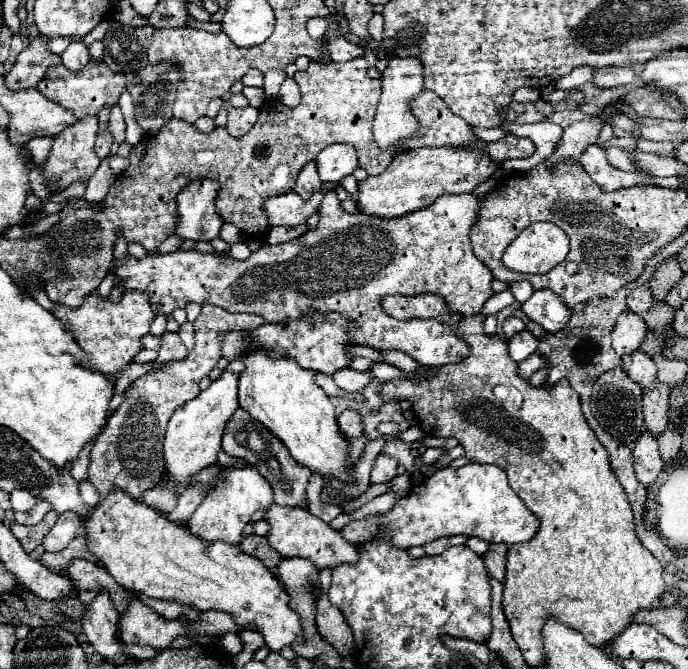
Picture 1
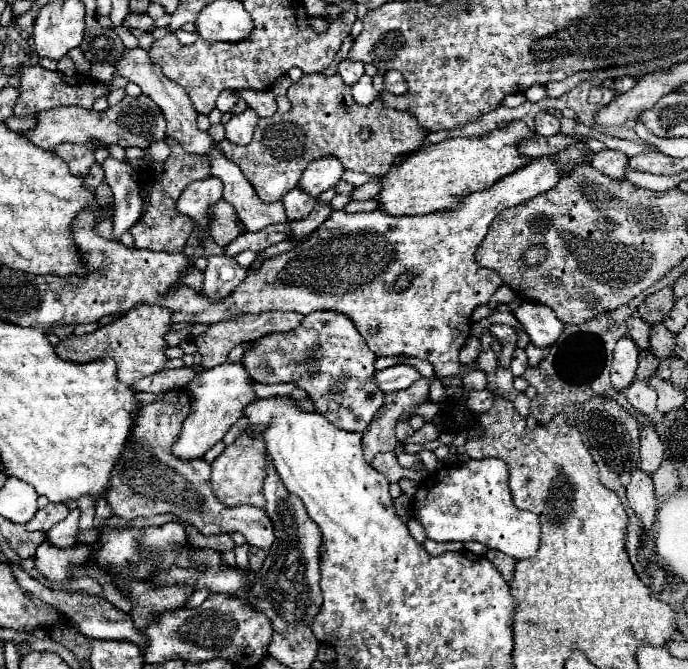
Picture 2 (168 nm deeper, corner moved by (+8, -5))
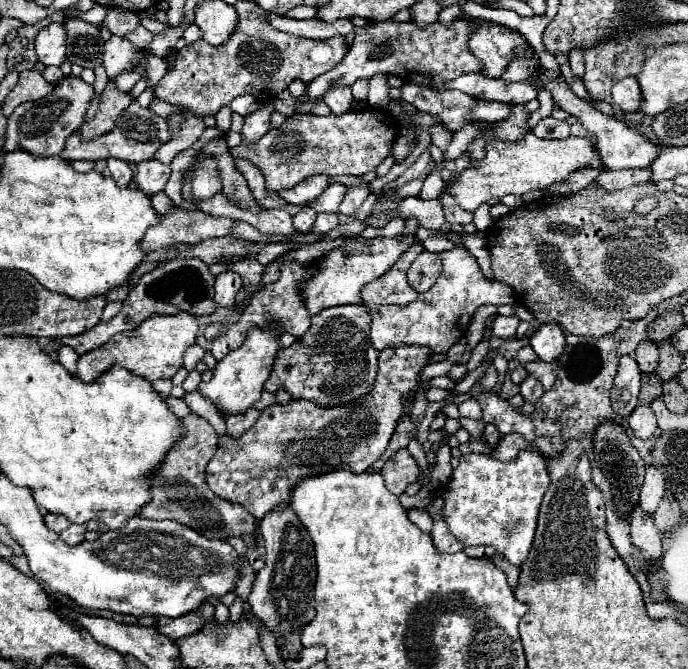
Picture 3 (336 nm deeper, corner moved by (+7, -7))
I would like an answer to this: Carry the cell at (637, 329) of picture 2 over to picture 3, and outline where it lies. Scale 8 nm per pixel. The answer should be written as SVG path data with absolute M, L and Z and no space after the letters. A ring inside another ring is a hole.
M644 340L638 344L634 358L642 372L654 372L658 364L658 346L654 346L652 340Z

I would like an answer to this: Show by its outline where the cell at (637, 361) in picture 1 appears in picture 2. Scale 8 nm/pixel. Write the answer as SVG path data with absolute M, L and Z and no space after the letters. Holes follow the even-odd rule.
M633 380L633 384L625 390L625 396L629 404L643 416L653 416L657 412L657 394L645 380Z

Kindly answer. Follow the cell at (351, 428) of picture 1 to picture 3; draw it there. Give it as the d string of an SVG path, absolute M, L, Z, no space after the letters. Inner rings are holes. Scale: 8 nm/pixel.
M348 304L326 308L312 316L312 324L292 346L276 352L264 390L284 388L294 400L310 400L318 408L346 406L374 390L378 352L370 344L370 314L364 306Z

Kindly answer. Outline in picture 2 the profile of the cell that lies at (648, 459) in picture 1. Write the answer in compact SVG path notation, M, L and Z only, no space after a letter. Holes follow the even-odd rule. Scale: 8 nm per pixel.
M639 468L633 470L633 474L631 474L631 482L627 486L627 500L629 500L631 510L643 522L643 528L649 530L651 524L655 522L657 502L655 502L651 478L643 470L639 470Z

